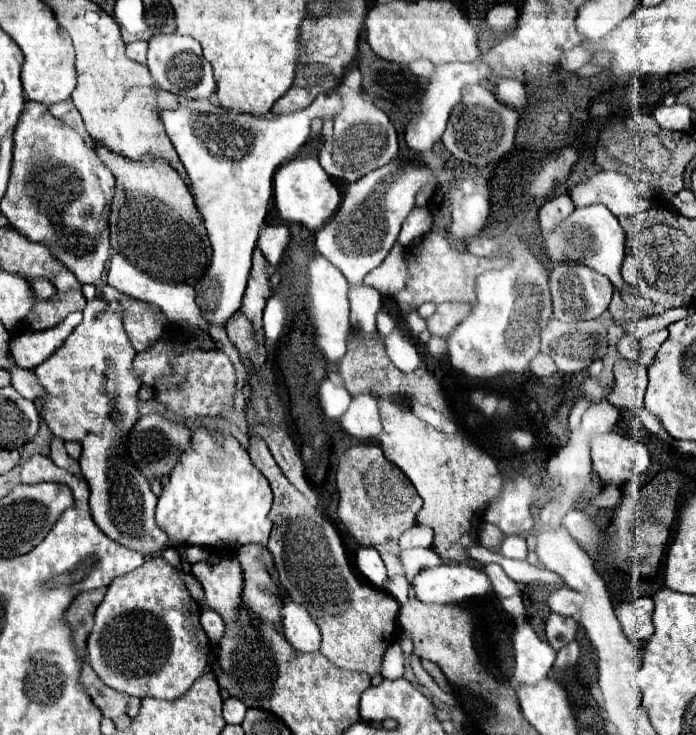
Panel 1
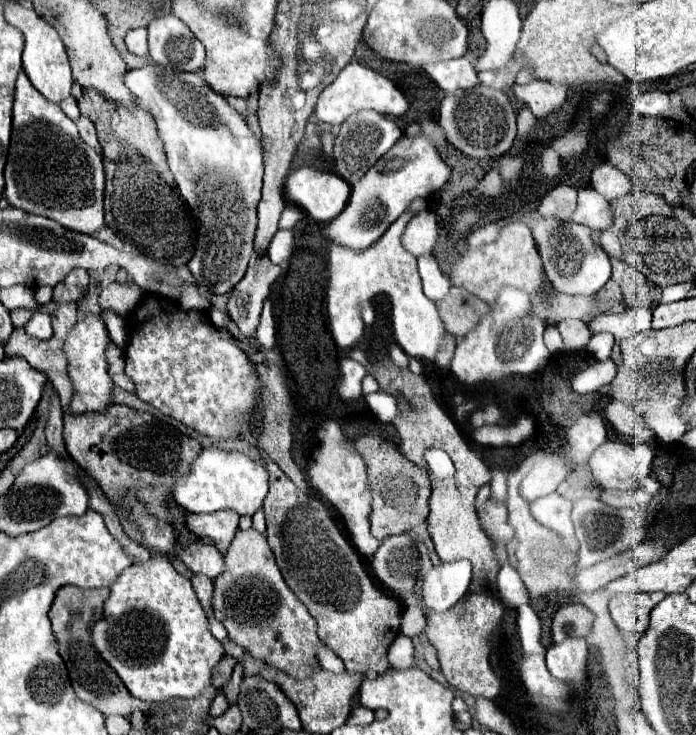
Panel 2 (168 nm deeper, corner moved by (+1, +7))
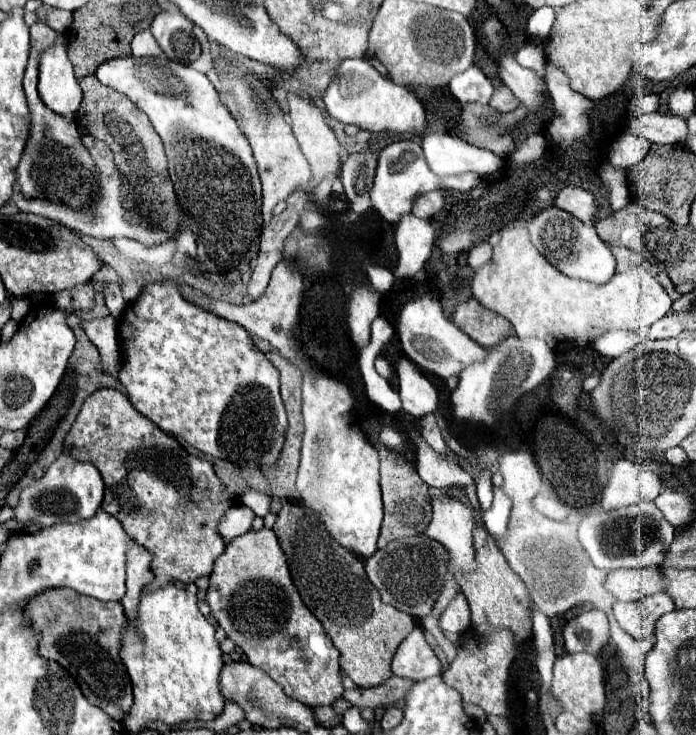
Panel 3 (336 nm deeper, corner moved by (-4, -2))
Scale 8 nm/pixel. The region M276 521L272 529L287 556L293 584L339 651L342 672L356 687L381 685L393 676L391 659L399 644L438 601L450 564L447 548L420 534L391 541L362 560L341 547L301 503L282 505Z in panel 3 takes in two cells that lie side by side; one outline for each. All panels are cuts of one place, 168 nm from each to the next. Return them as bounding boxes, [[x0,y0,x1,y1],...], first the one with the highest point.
[[272,503,418,687],[364,534,448,622]]

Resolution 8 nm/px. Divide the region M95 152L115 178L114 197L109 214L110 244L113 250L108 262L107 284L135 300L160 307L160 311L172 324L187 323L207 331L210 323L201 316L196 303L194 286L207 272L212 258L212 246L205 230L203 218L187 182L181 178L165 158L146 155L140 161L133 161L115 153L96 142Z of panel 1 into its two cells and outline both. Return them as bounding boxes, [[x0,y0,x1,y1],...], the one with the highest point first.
[[96,143,212,286],[107,253,210,331]]

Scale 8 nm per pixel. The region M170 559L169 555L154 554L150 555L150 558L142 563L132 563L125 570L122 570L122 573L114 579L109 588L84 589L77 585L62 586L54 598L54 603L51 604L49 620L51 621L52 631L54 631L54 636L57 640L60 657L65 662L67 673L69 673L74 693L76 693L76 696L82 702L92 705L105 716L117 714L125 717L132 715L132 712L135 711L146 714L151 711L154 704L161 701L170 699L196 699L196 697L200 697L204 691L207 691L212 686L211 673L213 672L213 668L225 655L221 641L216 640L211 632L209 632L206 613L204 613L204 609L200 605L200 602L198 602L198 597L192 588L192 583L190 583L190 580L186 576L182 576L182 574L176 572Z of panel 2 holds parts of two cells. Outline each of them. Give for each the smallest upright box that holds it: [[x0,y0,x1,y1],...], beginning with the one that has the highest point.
[[91,555,225,704],[49,585,154,717]]

